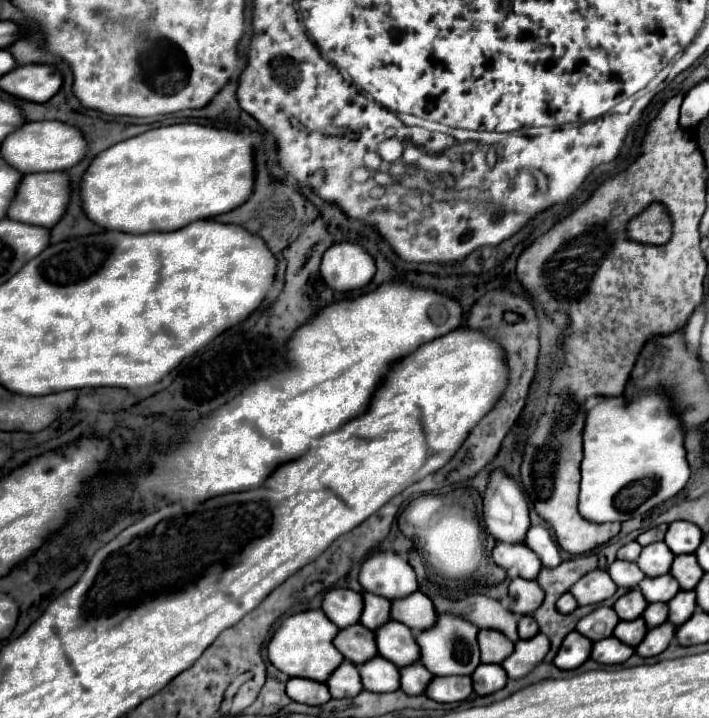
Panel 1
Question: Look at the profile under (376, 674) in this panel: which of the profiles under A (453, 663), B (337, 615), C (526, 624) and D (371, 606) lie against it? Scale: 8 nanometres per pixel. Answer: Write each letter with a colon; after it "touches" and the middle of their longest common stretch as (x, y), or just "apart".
A: apart
B: apart
C: apart
D: apart

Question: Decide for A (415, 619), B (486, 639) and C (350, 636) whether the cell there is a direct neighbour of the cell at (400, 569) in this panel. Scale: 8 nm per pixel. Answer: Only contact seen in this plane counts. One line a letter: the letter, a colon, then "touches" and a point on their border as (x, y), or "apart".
A: touches (406, 596)
B: apart
C: apart

